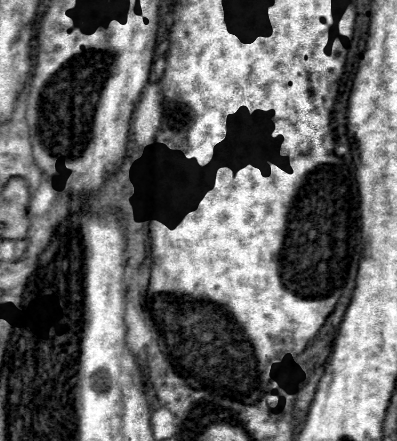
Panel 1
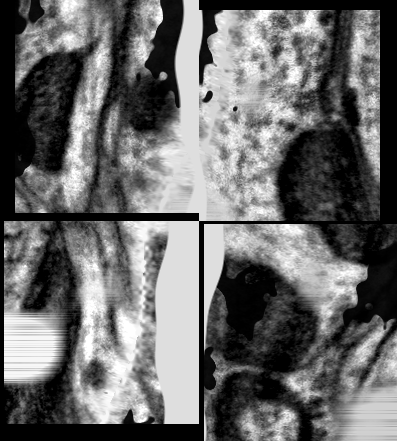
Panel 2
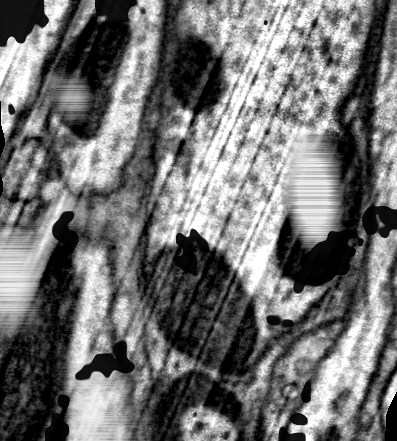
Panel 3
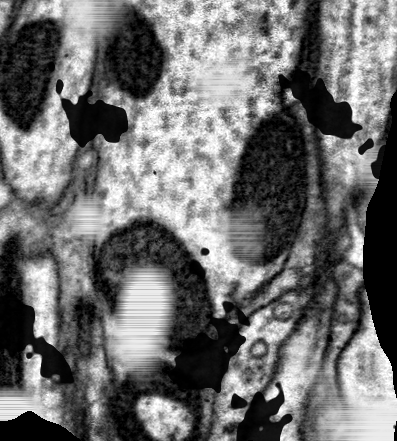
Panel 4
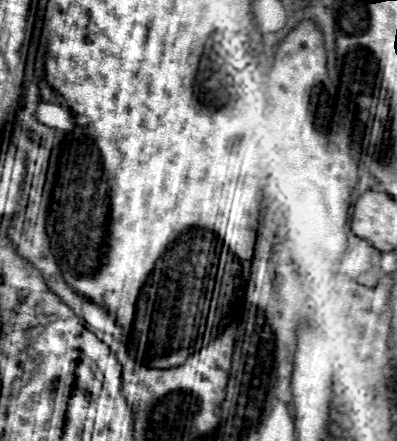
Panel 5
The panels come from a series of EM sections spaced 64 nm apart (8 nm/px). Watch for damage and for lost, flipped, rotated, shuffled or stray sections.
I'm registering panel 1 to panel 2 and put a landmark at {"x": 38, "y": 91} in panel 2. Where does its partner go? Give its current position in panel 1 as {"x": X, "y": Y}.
{"x": 65, "y": 87}

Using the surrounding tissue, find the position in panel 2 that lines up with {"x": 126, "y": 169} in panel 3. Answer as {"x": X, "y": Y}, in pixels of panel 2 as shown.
{"x": 97, "y": 200}

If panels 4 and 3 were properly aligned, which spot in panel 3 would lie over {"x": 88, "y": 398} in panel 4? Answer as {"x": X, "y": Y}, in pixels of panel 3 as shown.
{"x": 129, "y": 406}

